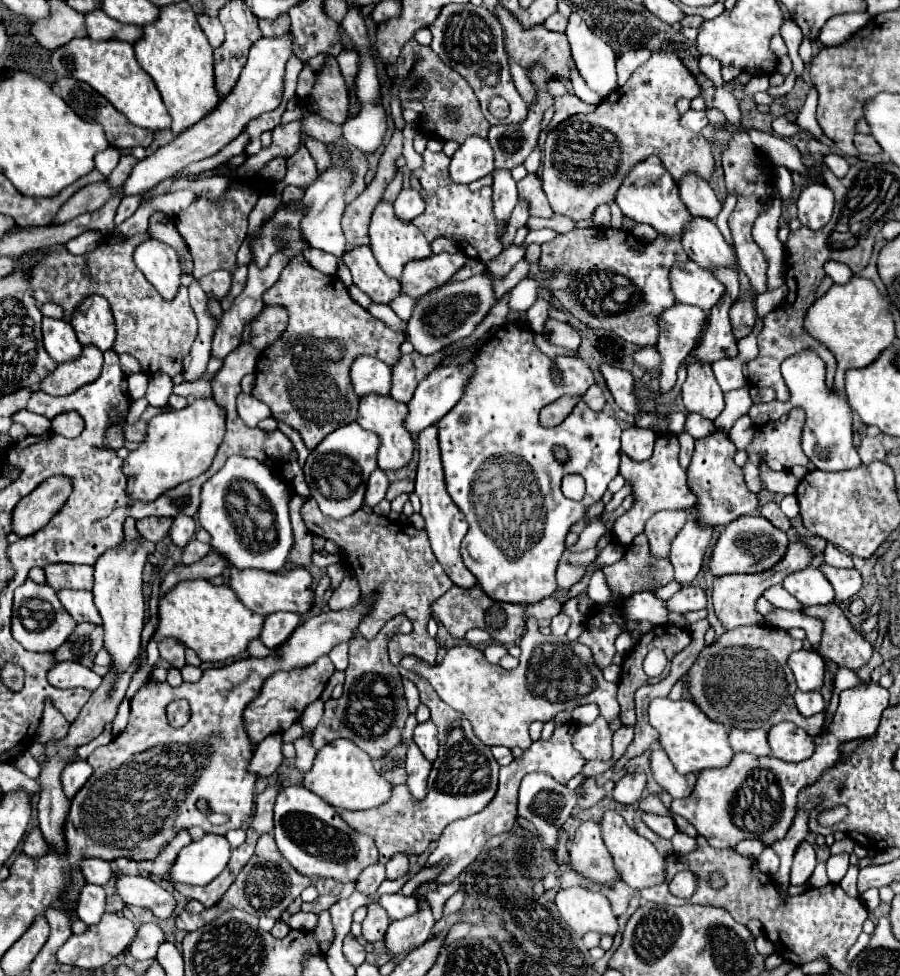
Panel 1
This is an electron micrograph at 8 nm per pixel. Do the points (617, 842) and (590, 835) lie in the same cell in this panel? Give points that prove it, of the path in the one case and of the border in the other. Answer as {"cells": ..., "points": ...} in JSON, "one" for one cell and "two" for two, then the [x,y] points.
{"cells":"two","points":[[600,823],[604,842],[606,843],[607,849],[610,851],[610,854],[612,855],[616,870],[618,870],[618,872],[621,874],[622,881]]}

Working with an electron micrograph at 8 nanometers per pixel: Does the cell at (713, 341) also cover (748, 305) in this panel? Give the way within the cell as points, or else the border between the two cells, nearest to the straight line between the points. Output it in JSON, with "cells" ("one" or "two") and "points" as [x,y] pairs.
{"cells":"two","points":[[732,302],[729,311],[729,319],[731,329],[733,330],[734,338],[737,343]]}

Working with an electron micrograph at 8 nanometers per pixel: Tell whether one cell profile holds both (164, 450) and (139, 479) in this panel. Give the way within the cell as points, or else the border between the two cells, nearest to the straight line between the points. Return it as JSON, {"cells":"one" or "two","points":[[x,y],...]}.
{"cells":"one","points":[[151,465]]}

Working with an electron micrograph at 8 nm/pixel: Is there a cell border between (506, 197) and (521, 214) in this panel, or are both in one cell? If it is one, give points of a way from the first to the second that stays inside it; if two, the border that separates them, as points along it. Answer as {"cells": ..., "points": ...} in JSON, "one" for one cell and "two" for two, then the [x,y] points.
{"cells":"two","points":[[501,240],[505,236],[505,231],[508,227],[512,212],[514,211],[514,208],[516,207],[516,204],[518,203],[518,200],[520,198]]}

